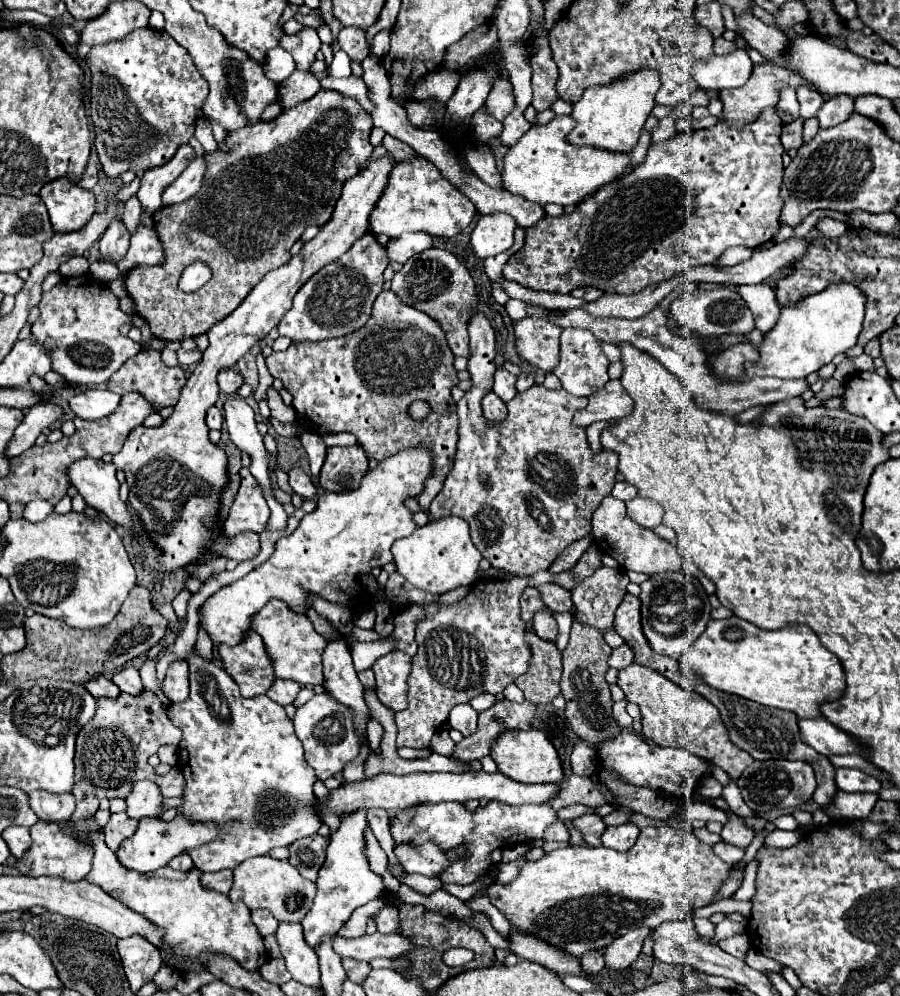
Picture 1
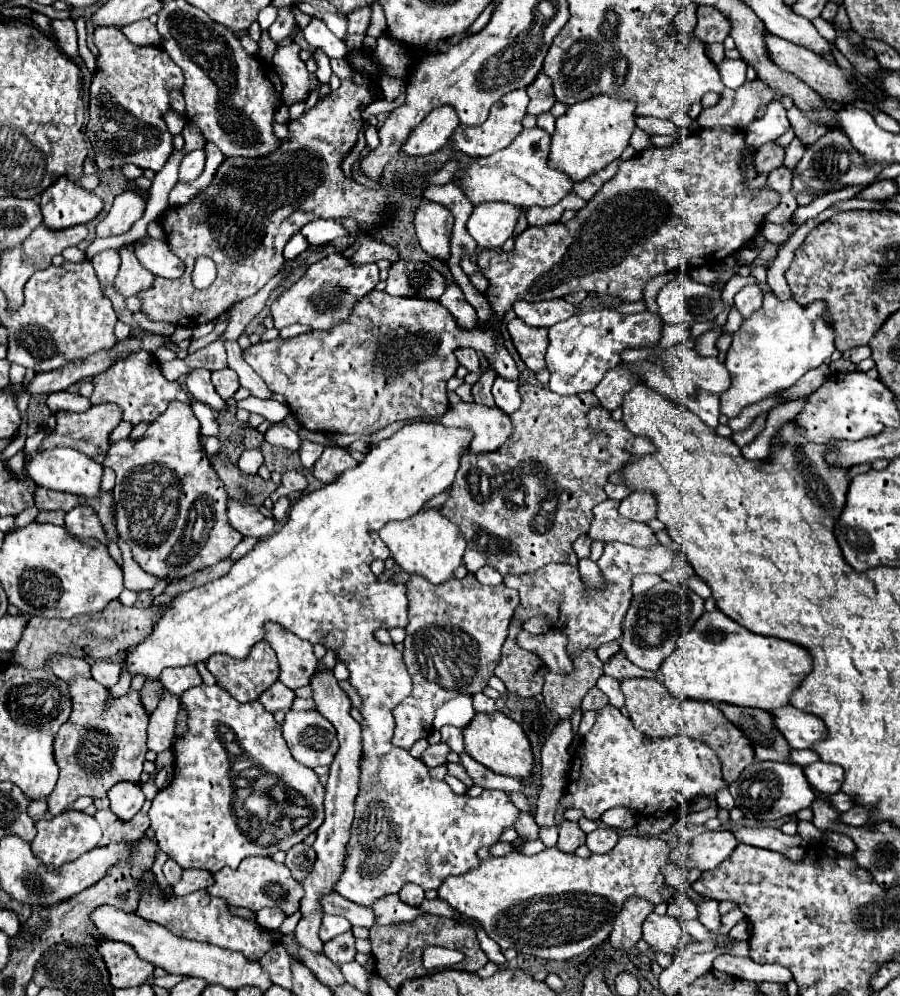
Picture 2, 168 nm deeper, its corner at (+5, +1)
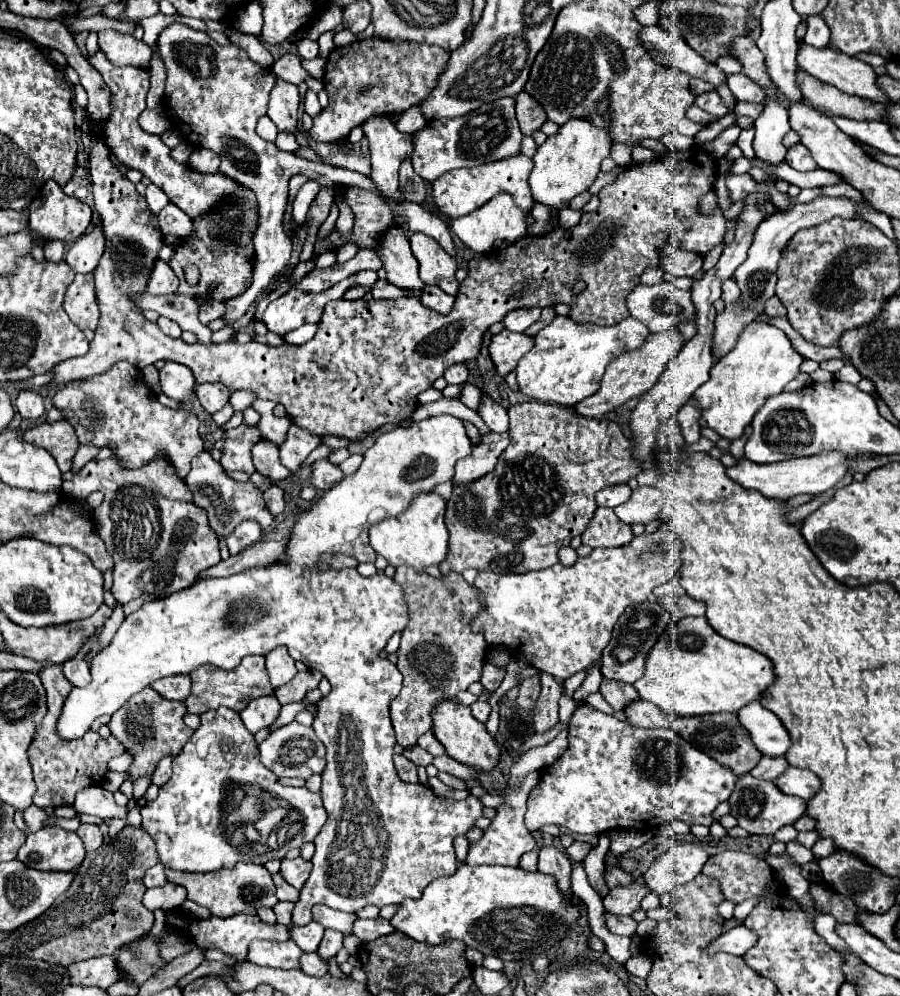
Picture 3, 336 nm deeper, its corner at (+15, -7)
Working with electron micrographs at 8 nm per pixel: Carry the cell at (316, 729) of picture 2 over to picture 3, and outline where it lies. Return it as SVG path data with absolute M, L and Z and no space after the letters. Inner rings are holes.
M291 722L275 732L271 732L259 744L259 758L265 768L273 770L277 778L303 778L307 780L313 774L321 774L325 768L325 746L307 726Z

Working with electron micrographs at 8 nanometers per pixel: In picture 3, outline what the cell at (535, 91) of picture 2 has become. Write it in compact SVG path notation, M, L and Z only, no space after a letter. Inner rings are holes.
M527 92L517 94L515 100L517 100L517 120L523 134L533 134L547 122L545 110Z

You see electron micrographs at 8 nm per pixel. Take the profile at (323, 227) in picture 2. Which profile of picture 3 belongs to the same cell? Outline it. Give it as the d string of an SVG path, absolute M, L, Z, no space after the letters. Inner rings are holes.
M309 180L301 186L301 190L297 192L295 200L293 200L293 218L297 220L297 226L303 224L305 220L305 214L309 210L309 204L313 202L313 198L317 196L317 192L321 190L321 184L315 182L315 180Z

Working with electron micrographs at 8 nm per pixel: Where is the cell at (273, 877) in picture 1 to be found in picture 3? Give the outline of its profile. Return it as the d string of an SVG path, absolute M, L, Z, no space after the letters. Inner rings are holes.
M239 862L231 870L217 870L209 874L189 874L189 872L175 872L165 868L165 876L169 882L179 884L187 890L187 900L193 900L195 904L207 908L217 918L227 918L233 914L257 914L259 906L273 908L277 902L271 874L267 872L265 866L257 866L257 864Z

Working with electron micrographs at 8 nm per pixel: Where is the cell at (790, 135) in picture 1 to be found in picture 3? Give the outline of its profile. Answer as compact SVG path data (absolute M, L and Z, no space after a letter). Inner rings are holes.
M731 174L727 178L727 192L733 202L739 202L741 198L745 198L753 188L755 188L755 180L749 174L741 174L741 176Z

